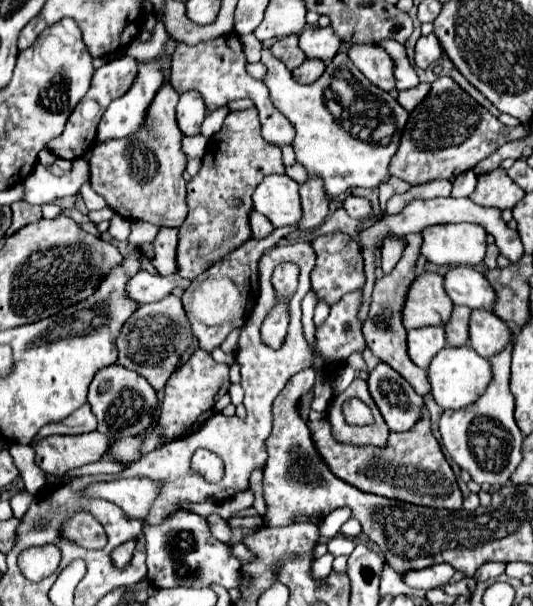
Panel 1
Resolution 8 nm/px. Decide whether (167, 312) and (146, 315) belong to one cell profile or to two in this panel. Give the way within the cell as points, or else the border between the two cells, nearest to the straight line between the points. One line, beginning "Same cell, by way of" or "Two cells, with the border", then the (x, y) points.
Same cell, by way of (154, 309)

